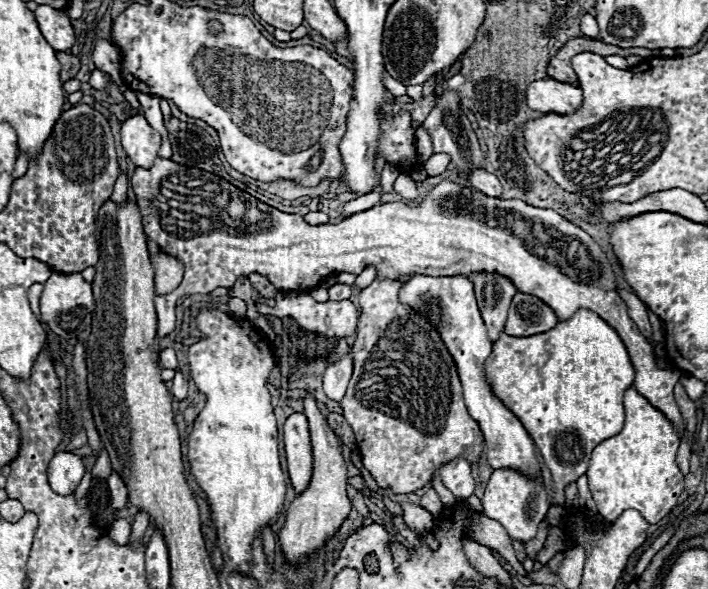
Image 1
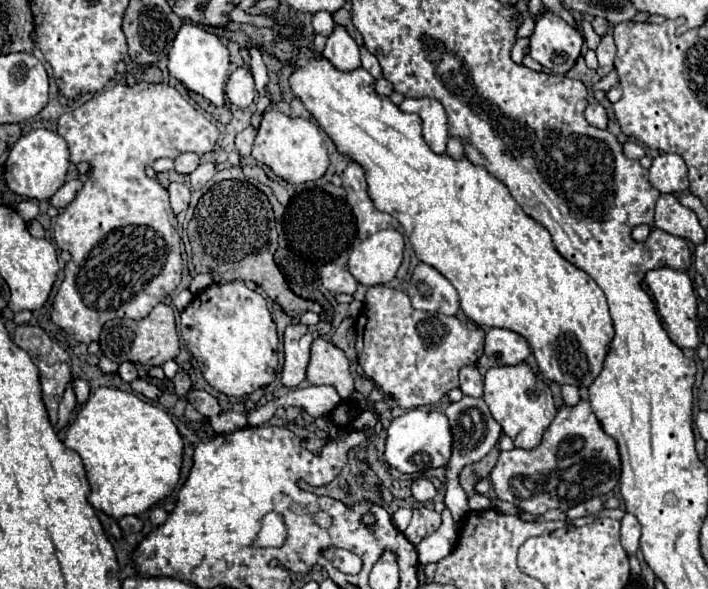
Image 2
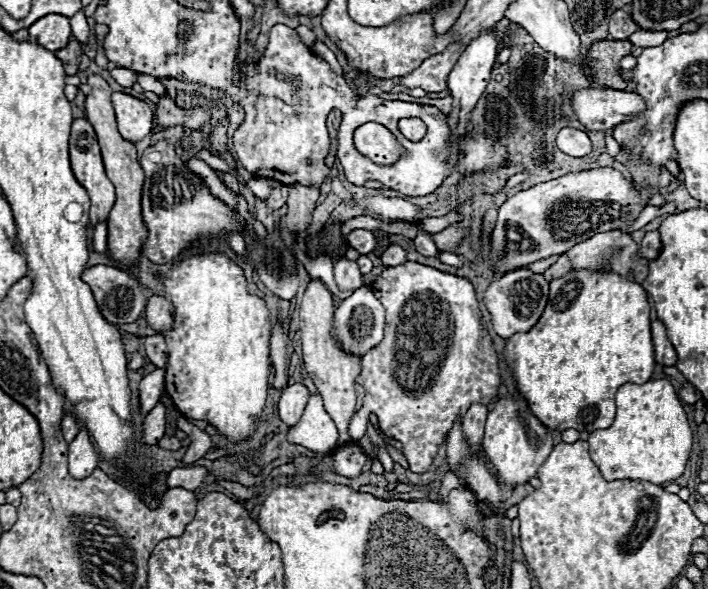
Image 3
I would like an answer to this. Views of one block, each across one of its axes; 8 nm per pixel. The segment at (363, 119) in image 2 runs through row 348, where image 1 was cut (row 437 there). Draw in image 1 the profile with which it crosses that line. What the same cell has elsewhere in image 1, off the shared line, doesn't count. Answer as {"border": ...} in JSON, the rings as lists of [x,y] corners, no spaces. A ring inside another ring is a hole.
{"border":[[[580,308],[576,310],[568,320],[560,320],[552,330],[548,332],[542,332],[542,334],[534,334],[534,336],[508,336],[508,334],[500,334],[500,338],[494,342],[494,348],[492,348],[492,356],[486,360],[486,378],[492,386],[492,390],[496,392],[496,396],[520,418],[520,422],[524,424],[524,428],[528,430],[528,434],[532,436],[532,440],[536,442],[536,446],[540,448],[542,456],[544,456],[544,462],[546,466],[550,468],[552,472],[552,480],[554,480],[554,490],[552,490],[552,504],[564,504],[564,486],[570,484],[570,482],[576,482],[580,476],[586,474],[588,470],[588,462],[590,462],[590,456],[592,456],[592,450],[596,448],[596,444],[604,442],[608,436],[616,436],[616,432],[622,430],[624,426],[624,406],[622,406],[622,396],[624,392],[634,384],[634,366],[632,366],[632,360],[628,356],[628,350],[622,342],[622,338],[618,336],[618,332],[606,322],[602,320],[596,312],[592,310],[586,310],[586,308]]]}

